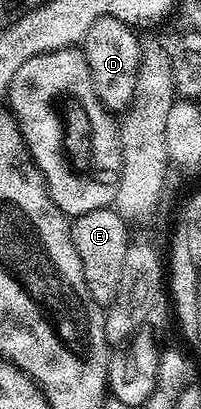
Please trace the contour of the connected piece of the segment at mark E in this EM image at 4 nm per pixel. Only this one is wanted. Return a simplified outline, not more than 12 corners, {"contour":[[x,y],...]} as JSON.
{"contour":[[115,207],[71,221],[90,298],[114,302],[130,243]]}

